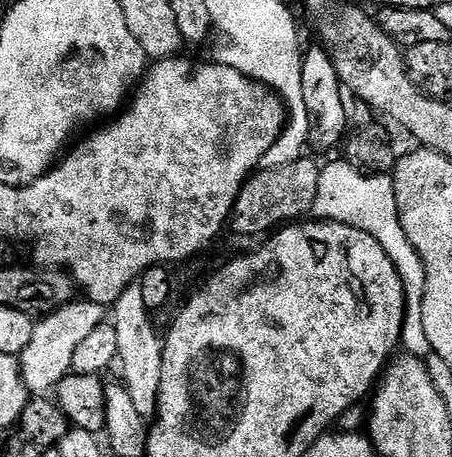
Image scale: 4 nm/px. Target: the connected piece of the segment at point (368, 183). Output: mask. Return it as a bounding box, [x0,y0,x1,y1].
[312,160,432,359]

